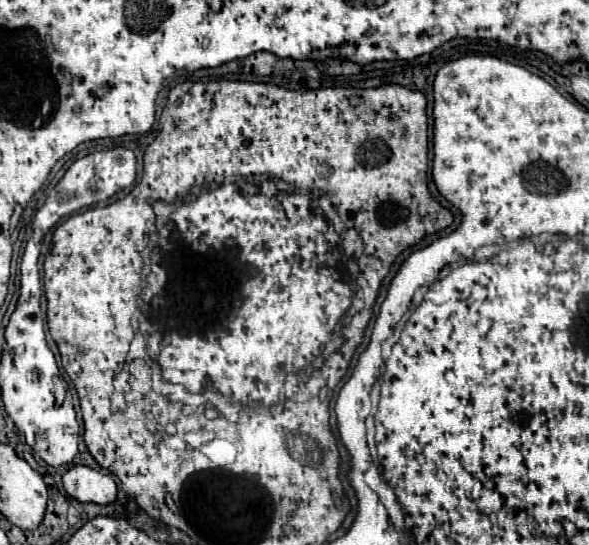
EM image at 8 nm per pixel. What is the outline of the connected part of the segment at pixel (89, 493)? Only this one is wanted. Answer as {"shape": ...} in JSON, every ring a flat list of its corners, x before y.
{"shape":[[71,466,63,474,63,488,71,498,79,502,111,504,117,496,117,486,111,474,93,470,89,466]]}

